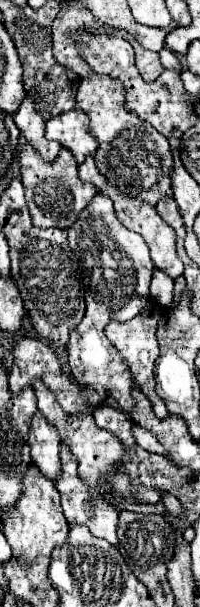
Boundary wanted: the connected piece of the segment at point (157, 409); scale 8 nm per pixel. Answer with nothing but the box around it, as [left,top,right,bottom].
[105,303,169,419]

